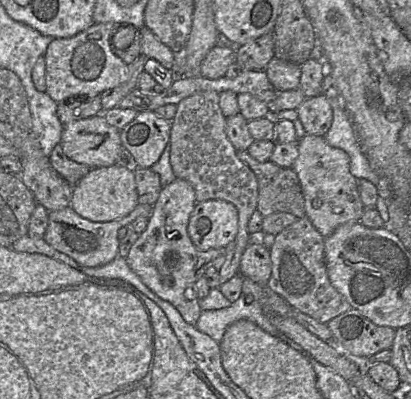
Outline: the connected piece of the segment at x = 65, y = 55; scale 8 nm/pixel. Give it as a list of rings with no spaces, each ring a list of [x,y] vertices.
[[[93,23],[72,37],[52,39],[43,57],[46,66],[45,92],[55,102],[101,95],[127,80],[128,65],[114,54],[111,44],[117,26],[113,23]]]

